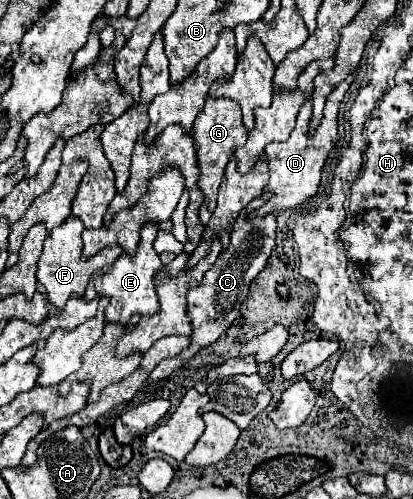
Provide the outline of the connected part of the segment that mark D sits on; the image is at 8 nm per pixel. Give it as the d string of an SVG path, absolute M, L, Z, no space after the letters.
M348 76L346 80L342 80L332 94L326 100L326 108L324 108L324 118L322 124L318 126L318 130L314 132L312 138L308 138L308 118L312 116L312 102L306 100L304 106L298 112L298 120L296 120L296 128L292 130L290 138L286 142L272 142L266 146L266 156L268 156L268 166L270 166L270 184L264 188L264 192L270 192L270 200L266 200L266 204L262 208L258 208L254 212L254 216L266 218L268 214L278 214L282 210L288 208L296 208L302 206L304 202L308 202L316 192L318 192L318 184L320 184L320 172L322 166L328 158L328 152L334 148L334 144L338 142L338 106L346 94L346 90L352 84L352 76Z

